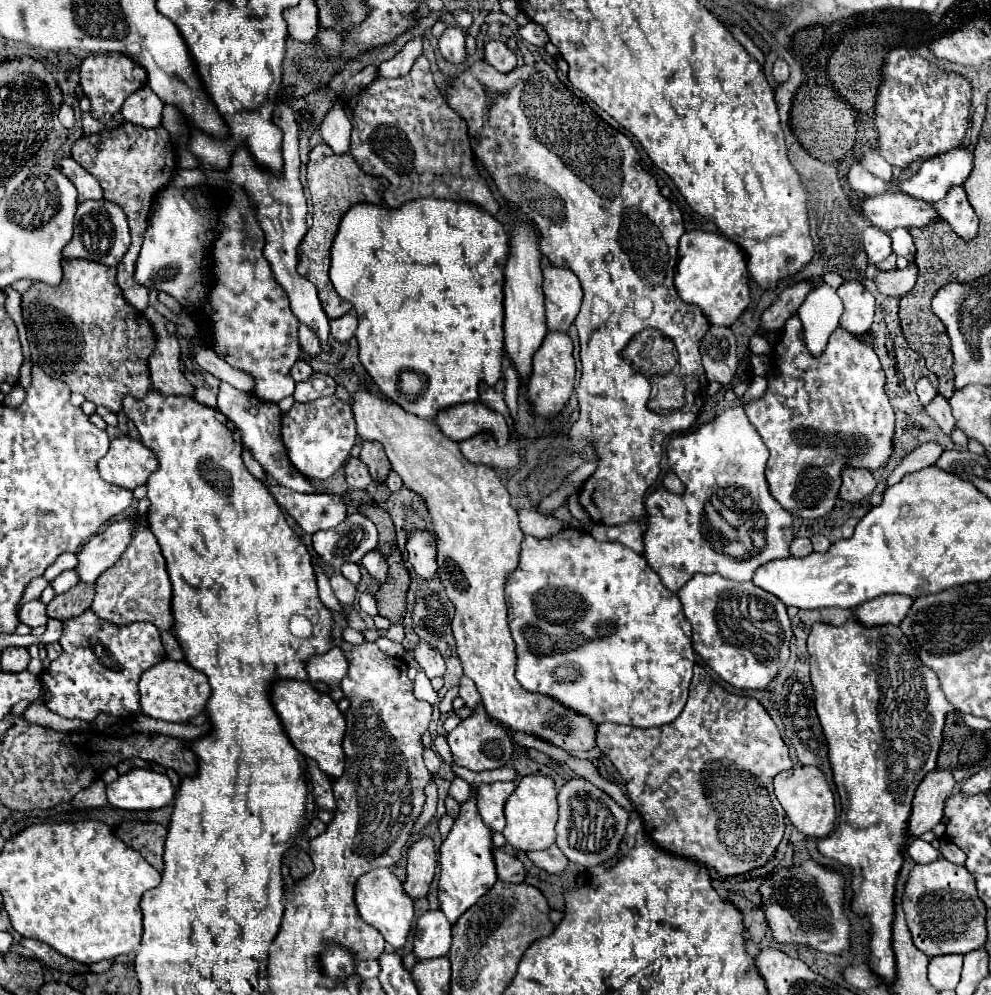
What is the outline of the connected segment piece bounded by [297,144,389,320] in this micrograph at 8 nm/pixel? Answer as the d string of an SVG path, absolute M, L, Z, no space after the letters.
M319 144L309 152L309 164L307 164L307 184L311 190L311 200L313 200L313 224L307 230L307 234L301 240L299 246L299 264L297 272L311 280L319 292L319 300L323 304L323 310L329 314L331 320L345 316L351 310L351 304L341 300L333 284L329 280L329 248L333 244L333 236L337 234L339 222L343 214L357 202L371 202L379 204L383 198L383 192L387 190L389 182L385 178L373 178L359 170L351 154L333 154L333 150L327 144Z

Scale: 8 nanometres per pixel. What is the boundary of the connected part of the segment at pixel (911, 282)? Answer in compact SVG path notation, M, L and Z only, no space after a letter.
M909 262L903 270L879 270L877 266L867 266L865 276L875 282L877 290L891 298L903 298L917 282L917 266Z

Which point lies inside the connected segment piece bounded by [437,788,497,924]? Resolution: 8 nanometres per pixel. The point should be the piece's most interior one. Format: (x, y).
(468, 870)

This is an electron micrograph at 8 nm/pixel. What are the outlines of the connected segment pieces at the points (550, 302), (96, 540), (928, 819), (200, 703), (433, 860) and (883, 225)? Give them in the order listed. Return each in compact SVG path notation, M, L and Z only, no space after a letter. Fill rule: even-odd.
M545 266L543 292L545 292L547 330L567 332L575 316L579 314L583 302L583 290L577 276L565 268Z
M145 514L137 516L139 524L135 518L123 518L119 522L113 522L105 532L95 534L83 550L77 554L77 574L83 582L93 584L101 572L105 572L113 562L119 560L119 556L125 552L129 542L133 540L133 534L139 526L147 528L147 518Z
M931 770L923 778L913 798L913 810L911 810L913 834L923 834L941 822L943 802L951 796L955 784L957 782L951 770Z
M169 660L155 664L151 670L145 670L139 680L141 708L143 714L167 722L187 722L189 718L201 714L205 710L207 700L211 698L211 686L205 674L197 672L183 660Z
M421 838L409 848L407 878L403 882L403 890L411 900L429 896L429 886L435 876L435 866L437 866L437 854L431 838Z
M881 194L865 198L861 210L873 226L887 233L897 227L925 226L939 218L929 202L919 202L915 198L907 198L905 194Z

